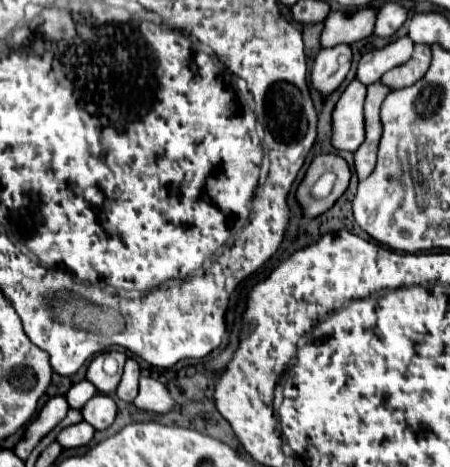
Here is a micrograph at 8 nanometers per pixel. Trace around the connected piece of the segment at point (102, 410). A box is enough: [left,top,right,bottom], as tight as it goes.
[82,395,118,429]

